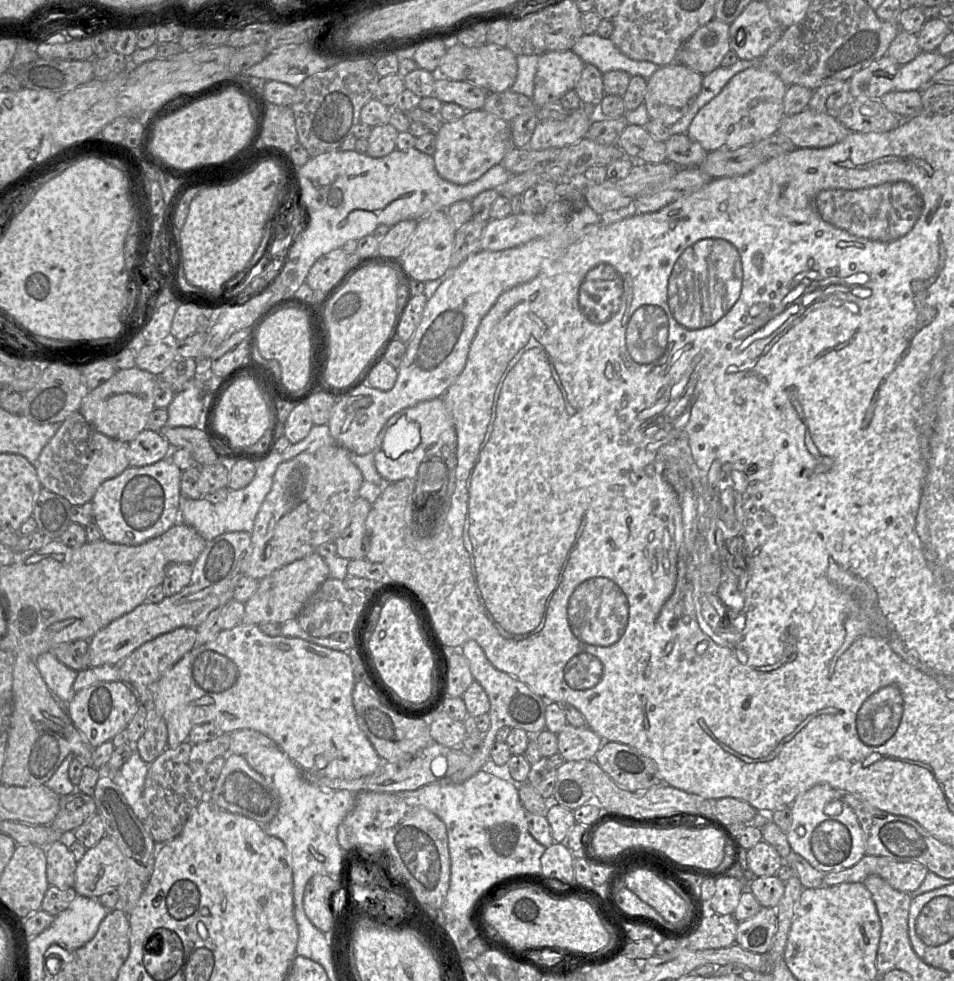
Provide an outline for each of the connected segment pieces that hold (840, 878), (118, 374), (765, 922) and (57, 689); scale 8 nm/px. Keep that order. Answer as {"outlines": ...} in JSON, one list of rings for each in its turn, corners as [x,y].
{"outlines":[[[[865,855],[854,866],[823,874],[822,886],[863,883],[869,875],[878,875],[894,889],[913,893],[924,881],[928,869],[918,862],[896,862],[883,856]]],[[[138,367],[117,370],[106,382],[90,391],[82,400],[79,412],[87,423],[97,432],[116,440],[131,442],[137,435],[147,428],[147,421],[155,409],[154,387],[155,378],[153,374]]],[[[761,907],[752,917],[738,922],[736,944],[748,951],[766,954],[776,928],[775,907]]],[[[52,652],[35,659],[36,666],[48,689],[60,702],[69,702],[76,693],[73,683],[78,672],[61,663]]]]}

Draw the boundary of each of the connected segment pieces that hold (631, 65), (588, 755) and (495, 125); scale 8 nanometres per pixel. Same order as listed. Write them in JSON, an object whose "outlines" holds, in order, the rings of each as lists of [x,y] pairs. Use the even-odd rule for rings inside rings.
{"outlines":[[[[597,33],[582,35],[571,50],[585,64],[594,65],[602,74],[625,71],[630,76],[641,76],[647,80],[659,68],[652,62],[629,58],[610,38],[603,38]]],[[[568,723],[556,735],[558,752],[567,762],[594,759],[604,742],[588,726],[576,728]]],[[[481,109],[468,111],[458,120],[442,122],[436,131],[436,150],[432,157],[441,178],[466,185],[501,163],[512,147],[510,122]]]]}

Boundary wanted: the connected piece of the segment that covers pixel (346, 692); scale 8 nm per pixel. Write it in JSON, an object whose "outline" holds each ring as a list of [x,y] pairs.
{"outline":[[[240,623],[231,629],[221,630],[212,641],[194,647],[169,671],[167,671],[159,681],[155,683],[153,706],[166,722],[168,731],[167,748],[176,748],[181,743],[188,741],[191,730],[195,726],[204,723],[212,723],[216,725],[223,733],[231,733],[242,729],[252,729],[273,739],[279,748],[284,751],[303,770],[304,773],[311,773],[315,776],[352,780],[373,774],[382,763],[382,759],[357,722],[352,698],[355,683],[356,679],[353,674],[352,661],[348,652],[335,651],[305,641],[301,638],[291,638],[282,635],[270,637],[264,634],[258,625]]]}

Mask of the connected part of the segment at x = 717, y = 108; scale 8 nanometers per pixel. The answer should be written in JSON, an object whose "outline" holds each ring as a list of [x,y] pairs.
{"outline":[[[756,64],[735,74],[720,93],[698,111],[686,134],[707,152],[754,145],[778,132],[786,116],[786,90],[787,85],[774,72]]]}

